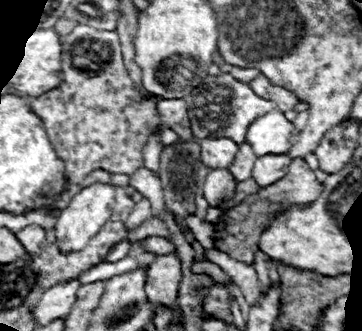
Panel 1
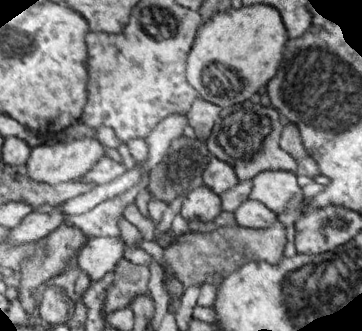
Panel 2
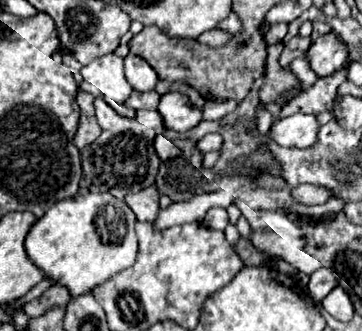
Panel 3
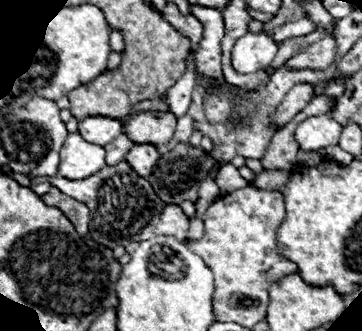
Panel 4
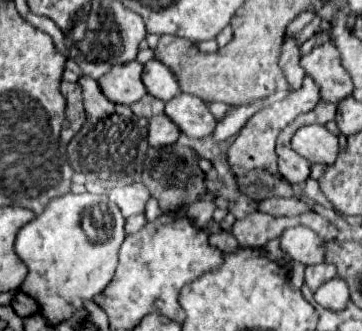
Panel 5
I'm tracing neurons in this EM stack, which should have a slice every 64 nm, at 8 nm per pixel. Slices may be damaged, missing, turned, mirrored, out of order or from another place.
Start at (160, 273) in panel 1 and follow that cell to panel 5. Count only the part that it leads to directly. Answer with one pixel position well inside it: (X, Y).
(315, 143)

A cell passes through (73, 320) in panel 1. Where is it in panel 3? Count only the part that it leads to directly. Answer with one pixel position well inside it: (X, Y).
(305, 195)

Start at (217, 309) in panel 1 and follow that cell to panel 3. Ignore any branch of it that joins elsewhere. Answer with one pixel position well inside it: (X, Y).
(295, 48)

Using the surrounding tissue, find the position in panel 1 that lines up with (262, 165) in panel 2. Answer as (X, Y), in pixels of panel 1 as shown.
(250, 122)

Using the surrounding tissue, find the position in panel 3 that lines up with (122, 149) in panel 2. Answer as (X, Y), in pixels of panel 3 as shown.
(230, 221)

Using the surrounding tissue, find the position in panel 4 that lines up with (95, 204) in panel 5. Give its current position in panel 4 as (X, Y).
(152, 255)

